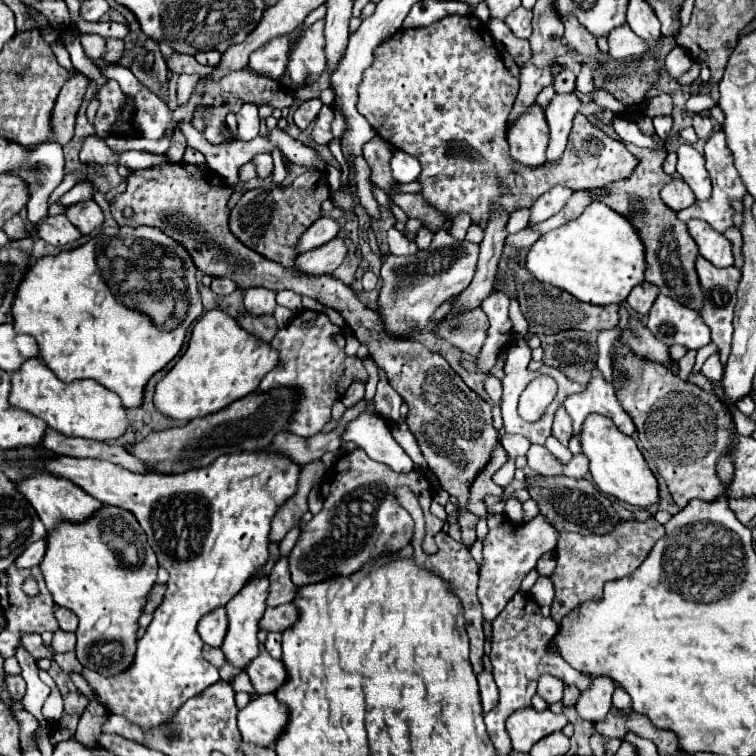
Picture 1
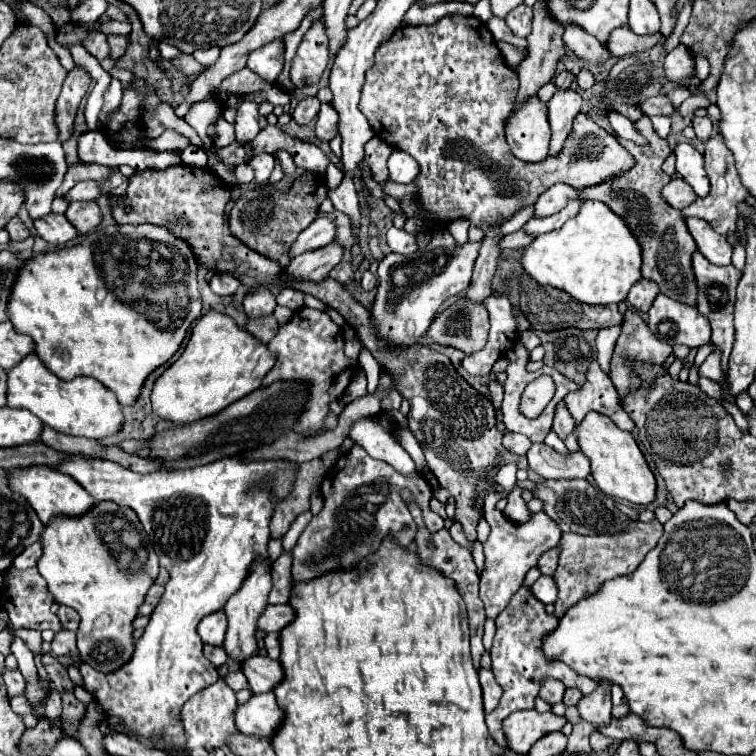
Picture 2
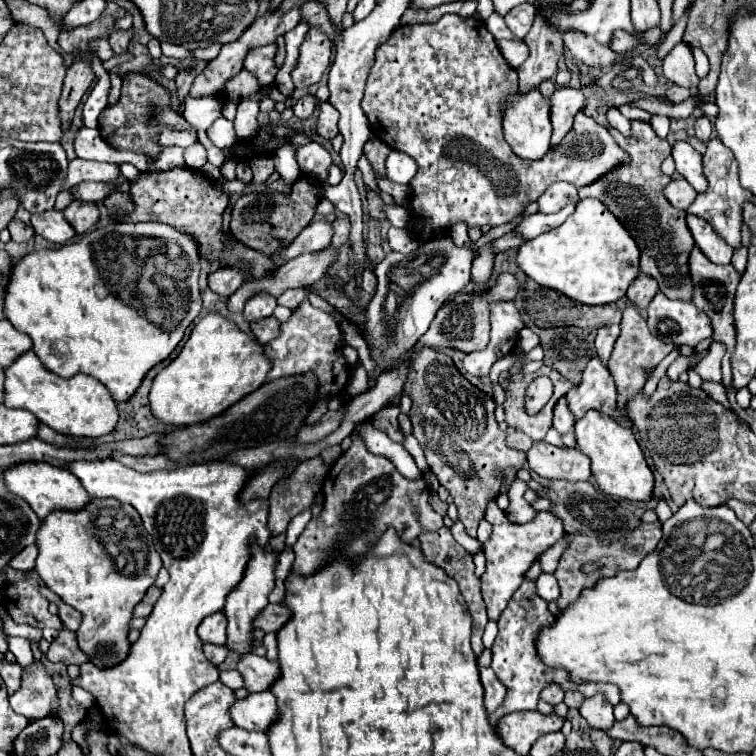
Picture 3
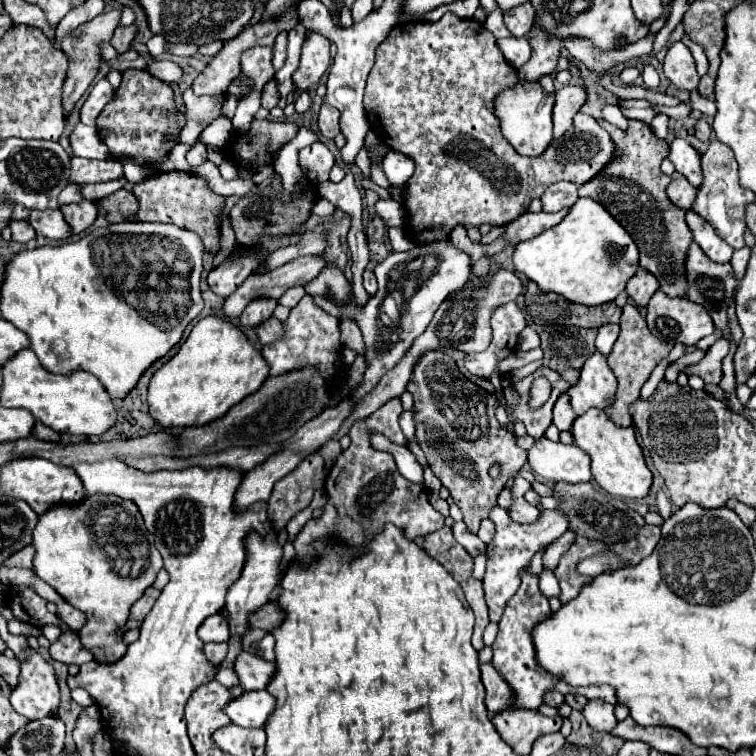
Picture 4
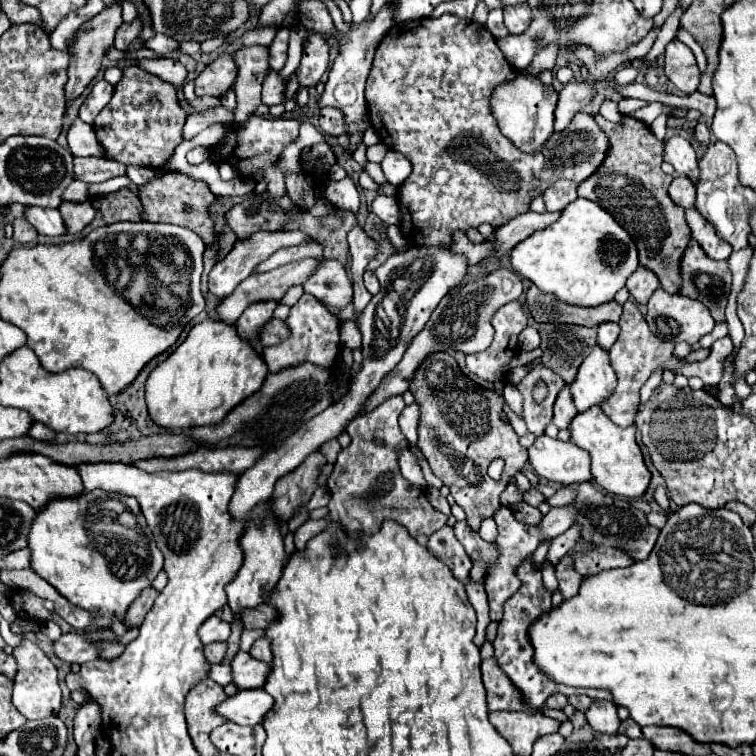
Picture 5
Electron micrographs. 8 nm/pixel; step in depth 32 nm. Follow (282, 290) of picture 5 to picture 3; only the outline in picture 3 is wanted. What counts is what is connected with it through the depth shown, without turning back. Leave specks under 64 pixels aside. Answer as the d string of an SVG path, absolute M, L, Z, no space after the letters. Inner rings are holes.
M326 248L322 252L302 254L294 260L288 260L284 266L276 268L276 272L270 272L264 278L250 278L228 298L226 302L228 312L242 312L244 304L260 292L266 292L278 298L288 288L310 286L326 274L326 270L330 268L334 260L336 260L334 250Z

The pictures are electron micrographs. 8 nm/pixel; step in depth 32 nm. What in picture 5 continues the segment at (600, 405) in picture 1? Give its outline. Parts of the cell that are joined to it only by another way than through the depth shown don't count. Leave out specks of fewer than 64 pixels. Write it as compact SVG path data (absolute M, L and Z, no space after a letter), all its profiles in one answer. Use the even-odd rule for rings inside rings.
M598 344L580 364L576 378L570 384L574 404L578 412L584 412L592 404L600 404L616 388L616 372L612 372L608 352Z

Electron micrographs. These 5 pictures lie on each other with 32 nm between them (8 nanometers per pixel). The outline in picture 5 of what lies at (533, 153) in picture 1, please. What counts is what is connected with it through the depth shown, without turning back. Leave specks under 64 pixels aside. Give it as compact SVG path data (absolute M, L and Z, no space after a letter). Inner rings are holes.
M518 70L508 84L498 84L494 88L490 108L506 138L510 138L522 152L536 152L554 130L552 116L556 110L556 96L558 92L554 86L546 86L538 76L524 76L524 70Z

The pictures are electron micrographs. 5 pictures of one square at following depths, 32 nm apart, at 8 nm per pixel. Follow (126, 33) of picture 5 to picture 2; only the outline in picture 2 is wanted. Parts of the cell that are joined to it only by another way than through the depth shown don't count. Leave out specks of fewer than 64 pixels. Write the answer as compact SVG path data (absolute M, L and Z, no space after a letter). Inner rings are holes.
M110 34L110 36L108 36L108 44L110 44L110 58L120 58L120 56L126 52L128 36Z

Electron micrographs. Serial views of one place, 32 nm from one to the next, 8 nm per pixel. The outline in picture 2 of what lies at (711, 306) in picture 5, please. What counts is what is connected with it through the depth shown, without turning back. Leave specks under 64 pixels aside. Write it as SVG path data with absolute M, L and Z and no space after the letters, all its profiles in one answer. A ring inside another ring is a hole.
M698 250L692 256L692 270L694 270L694 276L696 276L696 284L698 284L696 308L710 320L712 342L722 348L722 370L724 370L724 380L728 380L728 356L730 356L732 344L734 344L732 312L734 312L734 300L736 300L736 286L738 286L742 274L732 264L730 266L710 264L704 256L700 256Z

